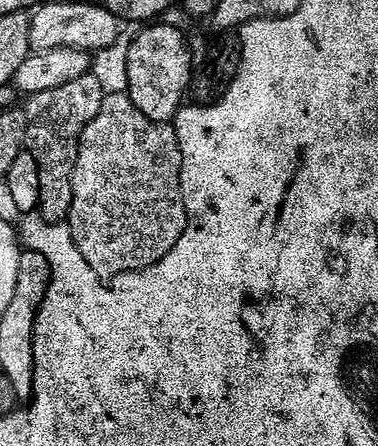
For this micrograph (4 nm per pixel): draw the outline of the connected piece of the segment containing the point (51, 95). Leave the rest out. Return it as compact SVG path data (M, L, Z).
M91 73L79 77L79 81L59 85L59 89L47 89L47 93L28 96L29 128L25 145L39 165L39 212L48 222L64 224L69 218L77 150L85 127L99 117L105 97L103 85L99 85Z

